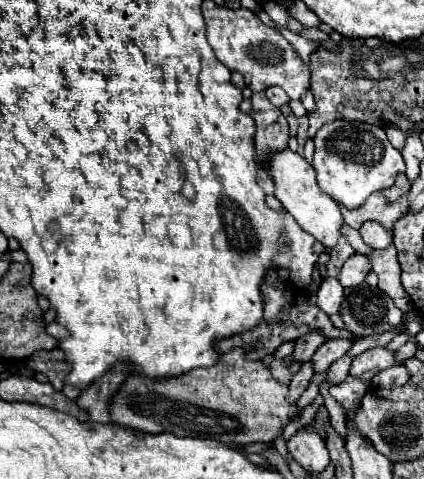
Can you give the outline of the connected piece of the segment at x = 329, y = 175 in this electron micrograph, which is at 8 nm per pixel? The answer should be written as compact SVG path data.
M328 122L314 136L314 170L318 174L318 186L324 194L334 198L344 208L360 208L366 198L376 190L386 190L394 184L394 178L404 172L402 154L388 142L384 128L364 122Z

